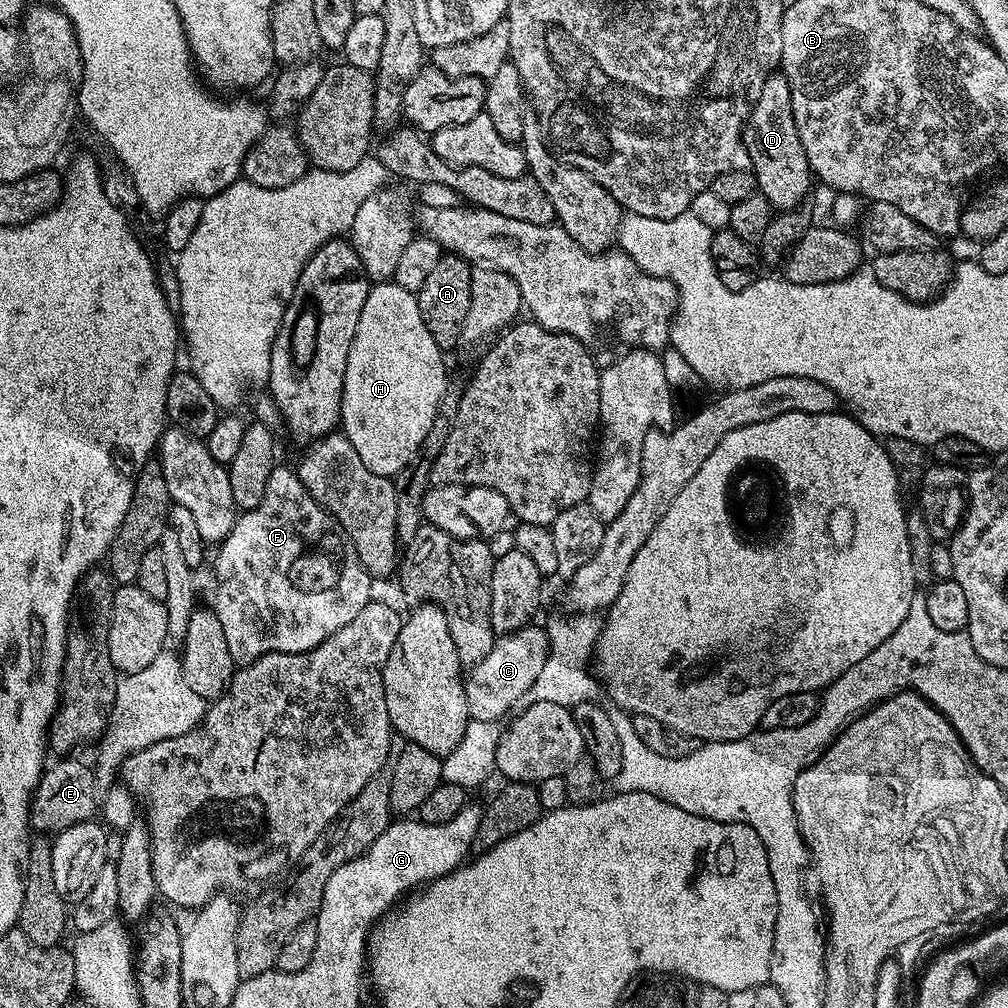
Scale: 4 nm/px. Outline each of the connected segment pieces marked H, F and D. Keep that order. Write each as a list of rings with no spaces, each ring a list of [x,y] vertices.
[[[376,282],[369,287],[366,306],[362,306],[362,318],[358,318],[358,330],[350,346],[350,358],[346,358],[339,427],[350,446],[358,450],[358,458],[374,474],[396,477],[402,466],[414,458],[418,446],[422,446],[422,438],[430,434],[442,394],[450,383],[444,356],[438,342],[430,338],[430,330],[426,330],[417,293],[402,290],[395,282]]]
[[[273,467],[262,502],[241,511],[228,537],[215,549],[214,611],[222,622],[232,659],[240,666],[271,652],[305,652],[318,646],[351,622],[374,596],[373,577],[362,566],[344,527],[308,493],[291,467],[280,467]]]
[[[777,70],[766,78],[766,86],[762,86],[762,94],[758,94],[758,102],[752,104],[748,119],[744,122],[744,145],[750,154],[750,169],[756,178],[758,191],[770,202],[776,212],[786,212],[789,208],[799,205],[800,200],[814,184],[812,167],[806,158],[806,150],[802,150],[802,138],[798,138],[798,126],[794,126],[794,110],[790,98],[790,82],[784,77],[783,71]]]

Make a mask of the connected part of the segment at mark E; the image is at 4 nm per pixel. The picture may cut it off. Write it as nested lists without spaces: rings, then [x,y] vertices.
[[[60,758],[57,764],[49,763],[44,769],[35,792],[32,794],[32,802],[30,805],[30,824],[37,833],[55,834],[66,830],[75,824],[87,824],[97,815],[98,812],[98,789],[96,787],[93,769],[83,764],[80,760],[72,760],[76,758]]]

